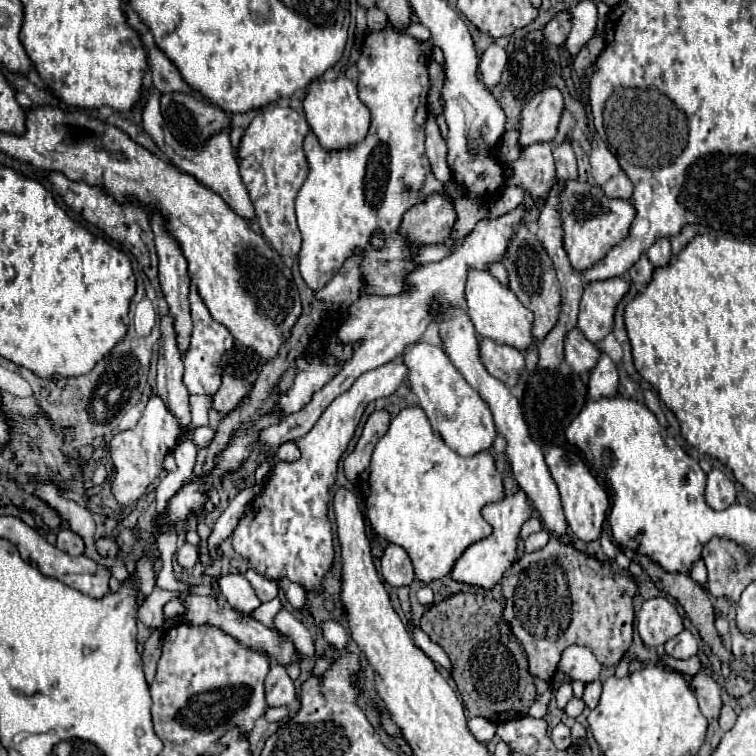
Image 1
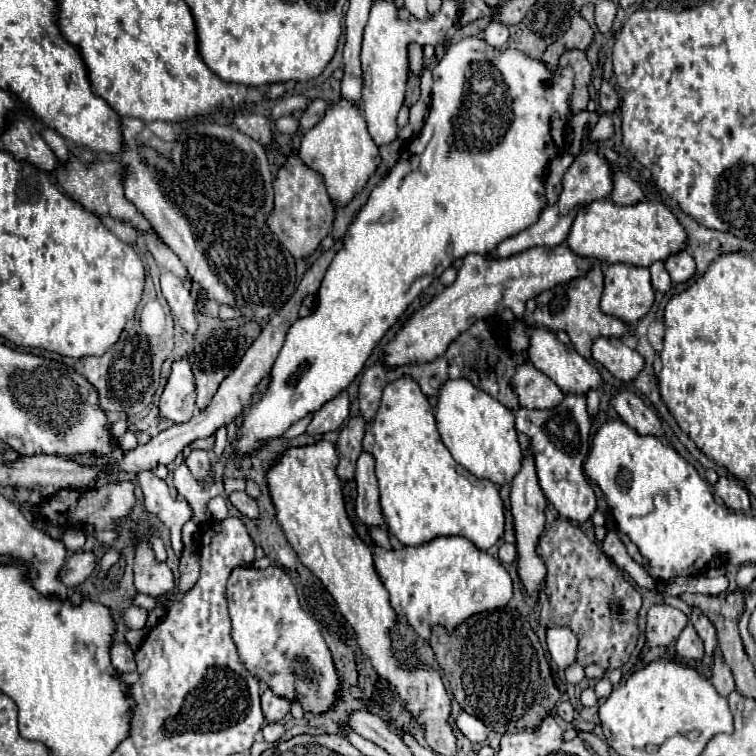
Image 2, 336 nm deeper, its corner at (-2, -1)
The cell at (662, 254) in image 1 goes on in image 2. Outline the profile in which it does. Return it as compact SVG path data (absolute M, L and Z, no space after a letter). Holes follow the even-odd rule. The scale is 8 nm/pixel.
M682 249L680 253L676 253L676 255L670 255L670 257L664 261L664 265L666 265L666 271L670 273L670 279L672 279L674 283L684 283L684 281L688 281L688 279L694 275L694 269L696 269L696 265L694 265L694 261L692 261L692 255L686 253L684 249Z

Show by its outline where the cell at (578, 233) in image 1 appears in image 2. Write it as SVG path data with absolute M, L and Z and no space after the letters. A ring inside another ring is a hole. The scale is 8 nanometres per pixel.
M602 199L578 211L566 243L580 257L648 267L654 261L664 261L668 255L684 249L684 229L672 211L660 201L640 201L622 207Z

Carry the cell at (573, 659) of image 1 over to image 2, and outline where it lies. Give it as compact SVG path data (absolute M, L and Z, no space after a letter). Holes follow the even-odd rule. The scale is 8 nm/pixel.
M556 627L548 629L548 651L552 655L552 661L560 667L566 669L572 663L576 663L576 651L578 651L578 639L568 627Z

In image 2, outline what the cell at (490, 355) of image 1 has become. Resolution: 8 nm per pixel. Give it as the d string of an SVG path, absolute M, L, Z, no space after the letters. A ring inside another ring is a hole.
M520 363L510 381L518 403L526 409L548 409L560 403L562 389L532 363Z

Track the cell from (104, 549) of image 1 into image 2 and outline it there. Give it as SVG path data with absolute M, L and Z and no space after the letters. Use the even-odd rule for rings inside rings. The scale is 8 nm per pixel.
M76 551L74 555L68 557L64 573L60 577L68 587L76 587L84 583L94 569L96 569L96 555L92 551Z

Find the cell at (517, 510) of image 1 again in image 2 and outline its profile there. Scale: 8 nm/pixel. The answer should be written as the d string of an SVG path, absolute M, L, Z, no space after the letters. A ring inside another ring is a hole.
M438 537L426 545L398 551L376 547L374 565L390 593L394 611L398 617L406 615L422 639L430 637L432 625L454 629L470 615L504 607L512 599L512 579L500 559L480 551L466 537Z

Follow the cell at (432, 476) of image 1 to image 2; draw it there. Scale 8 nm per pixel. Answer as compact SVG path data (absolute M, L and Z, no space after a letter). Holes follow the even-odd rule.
M402 377L400 381L388 383L382 395L380 409L372 423L368 423L366 437L362 449L370 453L376 461L376 479L380 487L380 505L386 517L388 531L398 537L398 541L406 547L418 547L430 543L436 537L462 535L468 537L478 549L488 551L494 547L504 535L504 503L500 499L498 487L488 481L472 475L462 465L458 465L450 451L444 447L436 421L430 409L426 395L420 387L410 379Z

